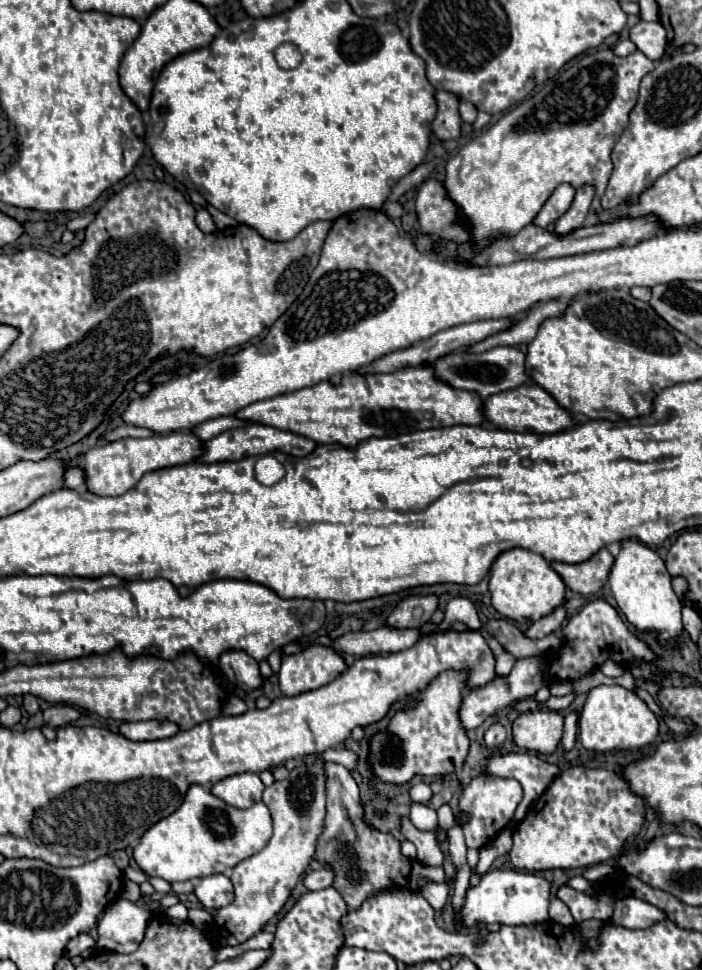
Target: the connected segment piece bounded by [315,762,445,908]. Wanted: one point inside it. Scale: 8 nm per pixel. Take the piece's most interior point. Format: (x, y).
(365, 861)

